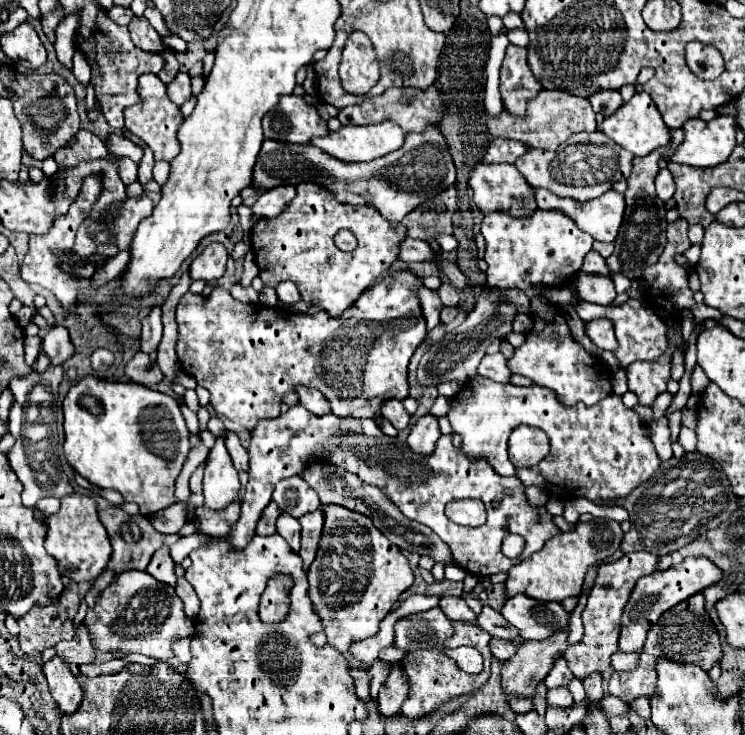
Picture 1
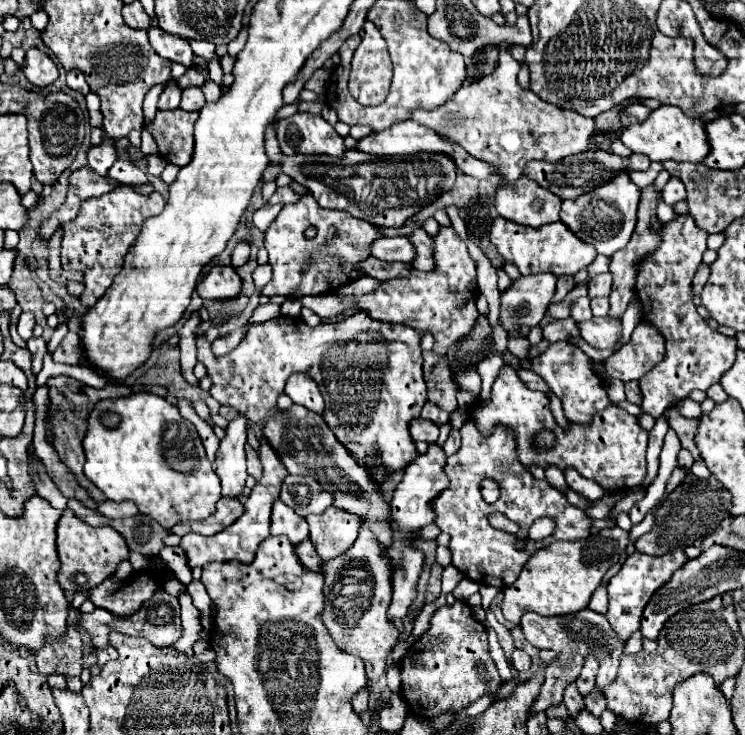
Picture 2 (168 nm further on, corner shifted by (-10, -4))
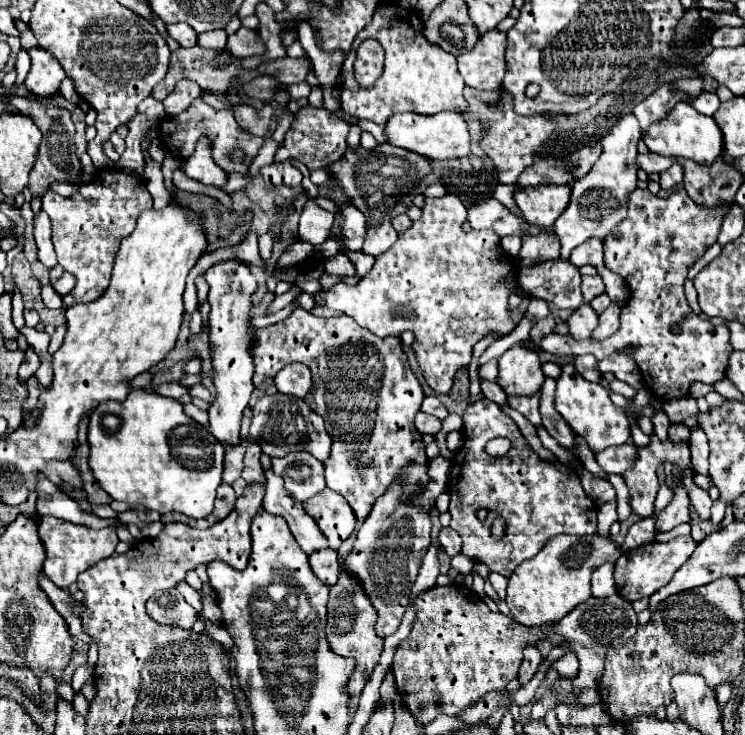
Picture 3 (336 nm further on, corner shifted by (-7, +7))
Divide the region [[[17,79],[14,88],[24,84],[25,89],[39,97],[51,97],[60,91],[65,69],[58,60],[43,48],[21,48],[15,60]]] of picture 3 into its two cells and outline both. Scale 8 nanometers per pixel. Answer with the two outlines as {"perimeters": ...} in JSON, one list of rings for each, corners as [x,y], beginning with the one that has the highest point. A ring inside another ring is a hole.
{"perimeters":[[[[39,46],[32,47],[28,53],[31,66],[25,78],[25,89],[39,97],[51,97],[60,91],[66,72],[58,60]]],[[[22,47],[17,54],[17,60],[15,60],[17,79],[14,84],[14,88],[21,87],[21,85],[24,84],[27,73],[29,73],[30,66],[31,64],[28,50]]]]}

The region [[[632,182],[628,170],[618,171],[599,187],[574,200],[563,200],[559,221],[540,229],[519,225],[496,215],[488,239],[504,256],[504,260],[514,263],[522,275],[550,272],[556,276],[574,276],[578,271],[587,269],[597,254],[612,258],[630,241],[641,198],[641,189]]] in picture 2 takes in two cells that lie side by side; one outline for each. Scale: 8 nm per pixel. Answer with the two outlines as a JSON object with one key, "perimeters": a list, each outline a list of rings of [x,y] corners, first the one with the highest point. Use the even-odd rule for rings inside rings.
{"perimeters":[[[[628,170],[618,171],[606,183],[574,200],[563,200],[559,220],[583,243],[593,246],[597,254],[612,258],[630,241],[637,222],[641,189],[632,183]]],[[[496,215],[491,223],[488,239],[504,256],[504,260],[514,263],[522,275],[550,272],[556,276],[574,276],[578,271],[587,269],[597,257],[593,246],[581,242],[560,220],[536,229]]]]}

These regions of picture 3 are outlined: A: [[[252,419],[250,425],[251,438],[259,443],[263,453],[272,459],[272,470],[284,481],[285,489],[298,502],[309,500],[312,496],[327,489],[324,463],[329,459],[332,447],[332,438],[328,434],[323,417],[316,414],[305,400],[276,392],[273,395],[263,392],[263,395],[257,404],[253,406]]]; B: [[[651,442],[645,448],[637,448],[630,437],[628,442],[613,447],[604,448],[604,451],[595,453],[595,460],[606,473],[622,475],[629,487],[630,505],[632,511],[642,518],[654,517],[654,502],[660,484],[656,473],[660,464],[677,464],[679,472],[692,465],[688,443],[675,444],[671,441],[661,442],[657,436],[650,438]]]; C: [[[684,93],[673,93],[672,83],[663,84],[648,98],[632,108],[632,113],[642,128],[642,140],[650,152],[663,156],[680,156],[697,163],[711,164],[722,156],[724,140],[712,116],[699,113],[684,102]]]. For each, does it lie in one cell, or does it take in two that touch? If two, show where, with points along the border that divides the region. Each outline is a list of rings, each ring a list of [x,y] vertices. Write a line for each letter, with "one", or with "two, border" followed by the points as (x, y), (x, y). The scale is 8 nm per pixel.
A: two, border (272, 459), (285, 455), (290, 451), (305, 450), (323, 463)
B: two, border (638, 448), (636, 462), (622, 475)
C: two, border (683, 101), (679, 101), (666, 114), (642, 129)

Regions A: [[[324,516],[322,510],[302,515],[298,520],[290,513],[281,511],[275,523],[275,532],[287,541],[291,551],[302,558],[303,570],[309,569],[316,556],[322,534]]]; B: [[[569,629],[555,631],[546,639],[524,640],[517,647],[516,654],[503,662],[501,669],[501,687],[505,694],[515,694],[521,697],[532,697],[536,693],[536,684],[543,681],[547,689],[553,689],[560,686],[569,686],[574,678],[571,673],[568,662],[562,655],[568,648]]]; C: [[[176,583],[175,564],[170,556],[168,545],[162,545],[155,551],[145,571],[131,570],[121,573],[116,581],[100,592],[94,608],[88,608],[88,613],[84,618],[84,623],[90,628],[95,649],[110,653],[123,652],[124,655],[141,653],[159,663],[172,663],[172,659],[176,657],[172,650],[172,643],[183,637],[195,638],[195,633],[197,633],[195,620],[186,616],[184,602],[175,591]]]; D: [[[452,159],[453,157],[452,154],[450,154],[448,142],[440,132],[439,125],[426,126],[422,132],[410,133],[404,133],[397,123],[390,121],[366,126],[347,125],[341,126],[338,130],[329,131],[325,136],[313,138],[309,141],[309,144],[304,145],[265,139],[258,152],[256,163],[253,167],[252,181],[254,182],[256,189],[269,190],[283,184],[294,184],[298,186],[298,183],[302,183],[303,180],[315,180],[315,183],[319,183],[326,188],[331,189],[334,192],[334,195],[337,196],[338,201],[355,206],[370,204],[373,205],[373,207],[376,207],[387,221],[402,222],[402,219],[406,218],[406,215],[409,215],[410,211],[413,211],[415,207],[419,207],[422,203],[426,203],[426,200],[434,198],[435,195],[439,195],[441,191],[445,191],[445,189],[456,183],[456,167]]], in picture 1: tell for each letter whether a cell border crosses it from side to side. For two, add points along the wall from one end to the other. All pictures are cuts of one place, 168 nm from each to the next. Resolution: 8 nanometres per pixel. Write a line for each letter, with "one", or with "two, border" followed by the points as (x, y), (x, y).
A: two, border (297, 520), (300, 526), (300, 545), (297, 551)
B: two, border (561, 655), (553, 662), (543, 680)
C: two, border (145, 570), (160, 580), (174, 587)
D: two, border (407, 133), (397, 149), (371, 160), (359, 162), (343, 162), (309, 144)

